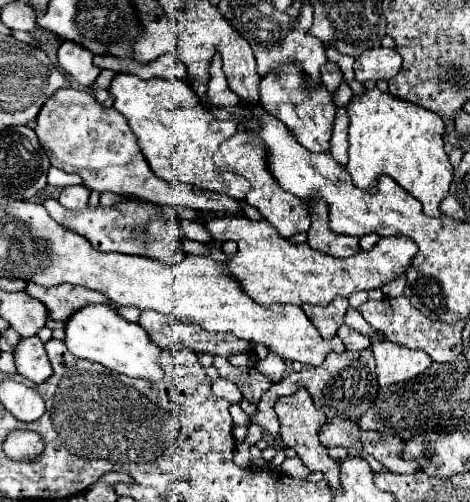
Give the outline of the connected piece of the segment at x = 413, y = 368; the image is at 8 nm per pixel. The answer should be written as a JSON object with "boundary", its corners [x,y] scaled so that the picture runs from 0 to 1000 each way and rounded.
{"boundary":[[[798,679],[789,699],[802,719],[802,759],[811,771],[874,759],[921,723],[909,703],[866,695],[832,679]]]}

